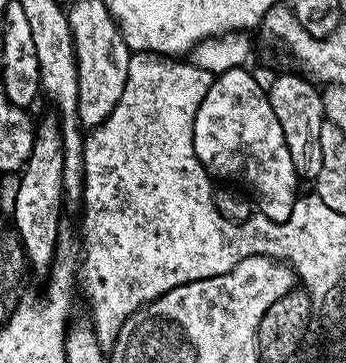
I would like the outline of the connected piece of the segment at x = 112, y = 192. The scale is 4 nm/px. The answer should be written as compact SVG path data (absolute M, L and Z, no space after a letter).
M134 53L132 57L130 57L129 67L127 68L127 84L123 88L123 96L119 96L119 104L115 104L115 112L111 112L111 116L107 116L107 120L103 124L94 126L88 131L85 140L85 187L81 193L80 201L80 205L82 207L85 206L85 211L83 211L81 214L81 242L83 245L85 245L85 251L83 251L81 254L81 286L83 289L85 289L86 296L89 297L89 306L91 309L93 309L93 319L91 319L91 325L96 333L97 339L101 341L102 347L112 347L114 340L116 340L116 338L119 336L119 328L127 320L127 316L131 316L136 310L146 306L148 302L153 302L159 296L163 296L167 292L171 292L171 288L179 288L188 282L203 280L204 278L210 278L211 276L219 276L223 272L227 272L231 268L235 268L235 264L239 264L239 260L244 258L247 253L247 247L245 247L246 227L236 222L229 222L215 208L215 200L213 199L213 191L215 186L211 181L211 175L208 170L203 168L203 164L195 156L195 144L193 143L193 125L195 124L195 116L199 112L199 104L203 100L203 96L207 96L207 92L211 88L214 77L214 74L209 71L204 71L203 68L194 66L192 61L189 60L178 60L176 57L166 56L164 54Z

